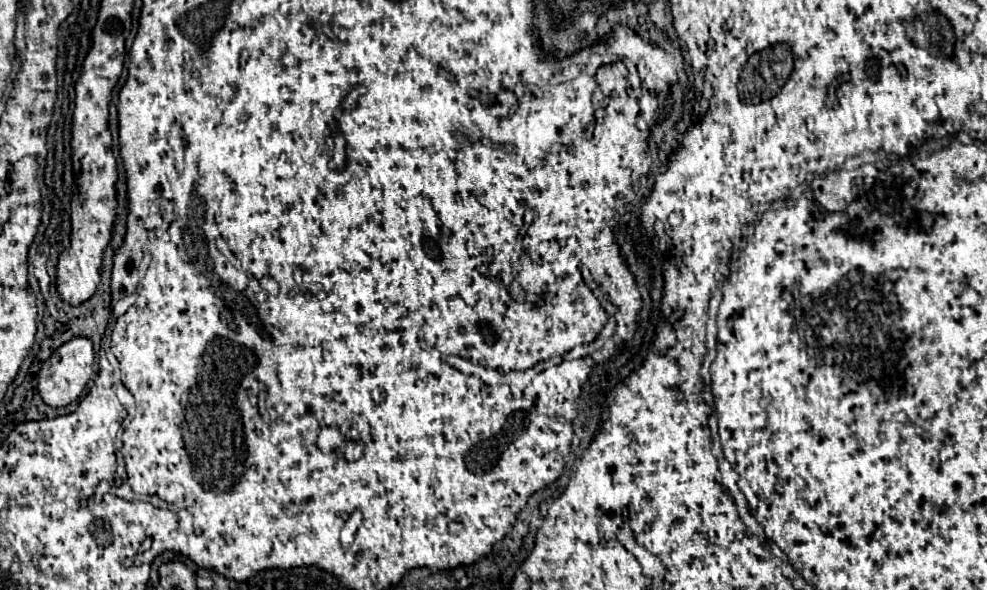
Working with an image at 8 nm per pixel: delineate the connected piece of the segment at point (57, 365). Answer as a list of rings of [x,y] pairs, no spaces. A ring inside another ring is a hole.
[[[73,337],[71,341],[63,343],[59,349],[51,353],[51,357],[41,367],[41,382],[37,385],[40,396],[49,401],[51,407],[65,407],[73,403],[81,395],[85,383],[93,373],[91,365],[93,365],[93,343],[87,337]]]

